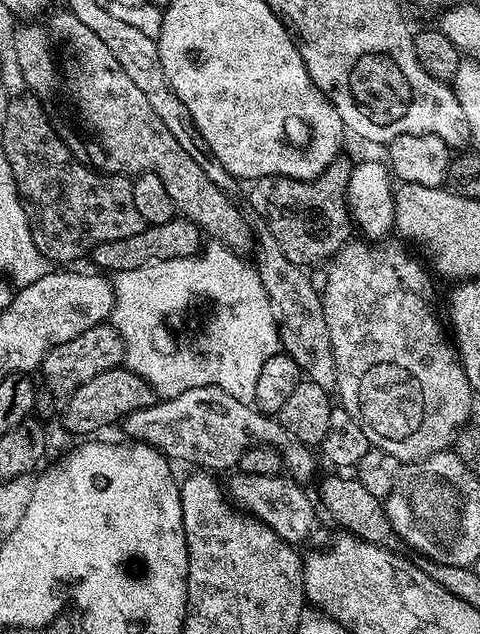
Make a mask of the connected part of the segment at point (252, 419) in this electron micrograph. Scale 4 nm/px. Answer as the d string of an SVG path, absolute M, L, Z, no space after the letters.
M196 387L179 393L174 399L161 399L147 409L126 415L123 426L130 440L151 445L170 461L182 459L210 473L236 468L247 448L262 445L283 449L283 463L288 474L302 485L308 484L308 479L317 471L318 456L312 446L291 441L276 418L258 411L256 406L235 401L231 393L223 393L218 387Z

